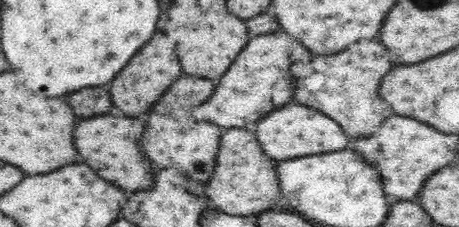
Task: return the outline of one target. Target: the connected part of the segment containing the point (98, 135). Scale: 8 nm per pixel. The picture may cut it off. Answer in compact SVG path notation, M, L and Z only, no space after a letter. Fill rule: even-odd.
M101 114L100 116L92 116L92 118L83 119L75 125L73 129L74 144L77 148L79 161L87 164L91 169L95 170L97 175L113 186L124 190L126 193L132 193L137 190L146 190L155 185L153 182L153 174L157 171L155 163L153 163L140 149L139 142L143 137L146 126L147 117L141 116L125 116L115 117L115 115Z

